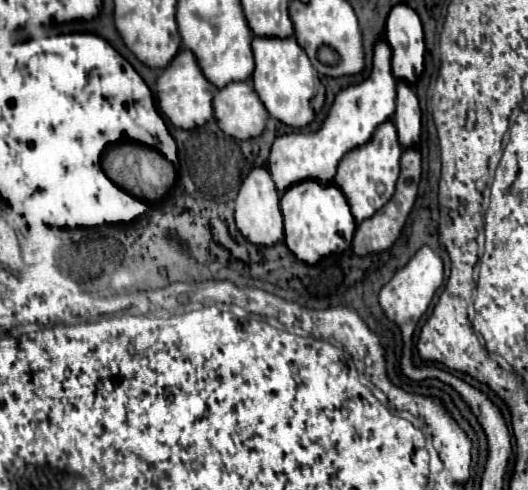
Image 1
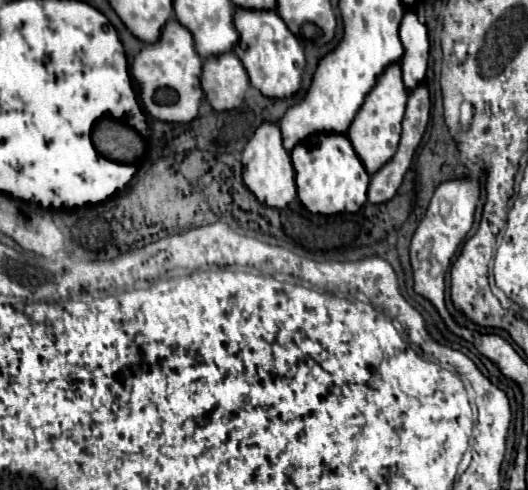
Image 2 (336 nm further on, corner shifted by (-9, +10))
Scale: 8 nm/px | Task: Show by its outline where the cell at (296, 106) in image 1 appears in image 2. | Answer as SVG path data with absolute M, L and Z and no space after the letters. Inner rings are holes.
M236 8L234 26L238 28L238 34L240 34L238 44L234 46L234 52L242 60L250 76L250 84L254 84L254 88L258 88L264 96L270 96L270 98L292 96L300 88L306 58L304 58L302 46L298 44L296 36L286 28L284 20L274 10L258 12L258 10Z

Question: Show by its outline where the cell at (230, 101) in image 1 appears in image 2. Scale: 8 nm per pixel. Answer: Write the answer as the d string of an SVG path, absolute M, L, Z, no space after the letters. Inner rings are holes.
M234 52L206 58L202 64L202 92L214 110L234 110L242 104L248 76Z

